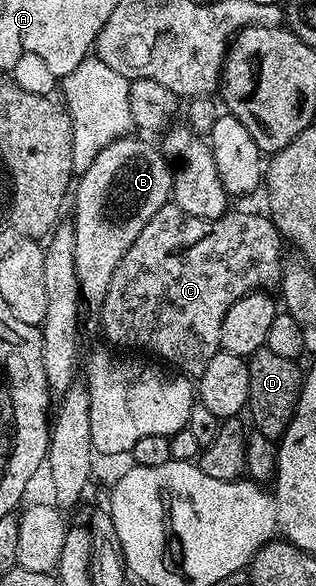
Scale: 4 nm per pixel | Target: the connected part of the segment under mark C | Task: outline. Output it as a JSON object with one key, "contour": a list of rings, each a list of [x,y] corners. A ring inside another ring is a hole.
{"contour":[[[171,203],[162,206],[150,223],[138,231],[138,239],[130,243],[130,251],[122,255],[122,263],[118,263],[110,279],[110,291],[106,291],[106,299],[100,304],[98,316],[104,324],[107,344],[121,345],[124,351],[145,349],[157,353],[161,362],[169,361],[164,363],[185,377],[200,378],[202,371],[206,371],[206,363],[221,352],[220,328],[226,311],[247,293],[267,290],[280,280],[282,238],[271,216],[261,213],[229,211],[211,221],[186,215]]]}

